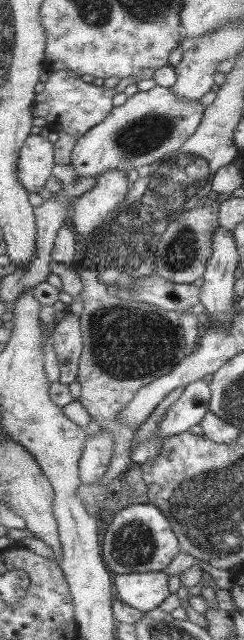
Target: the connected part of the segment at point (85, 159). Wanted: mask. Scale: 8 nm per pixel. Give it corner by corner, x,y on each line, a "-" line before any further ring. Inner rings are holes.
155,86
149,92
137,92
123,106
113,108
111,113
96,126
93,126
75,144
71,153
71,162
77,176
98,176
105,170
125,170
130,172
133,168
151,165
156,160
163,158
175,150
180,150
186,141
200,127
200,123
206,117
206,108
200,104
200,100
181,100
169,87

